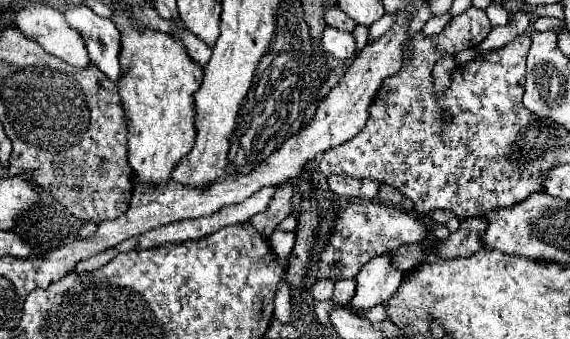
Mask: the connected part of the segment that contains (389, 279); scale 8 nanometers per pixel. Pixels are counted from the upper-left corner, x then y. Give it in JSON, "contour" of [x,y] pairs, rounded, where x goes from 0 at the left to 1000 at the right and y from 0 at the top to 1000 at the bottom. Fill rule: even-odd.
{"contour":[[[660,755],[642,773],[625,814],[625,867],[611,891],[614,914],[642,920],[660,897],[684,885],[684,873],[705,838],[709,808],[684,785],[681,755]]]}

